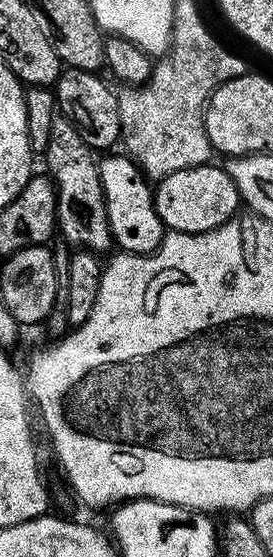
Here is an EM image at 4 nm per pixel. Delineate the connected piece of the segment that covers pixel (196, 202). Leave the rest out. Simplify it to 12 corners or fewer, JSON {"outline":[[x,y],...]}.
{"outline":[[209,162],[155,185],[165,229],[209,232],[241,211],[238,186]]}

